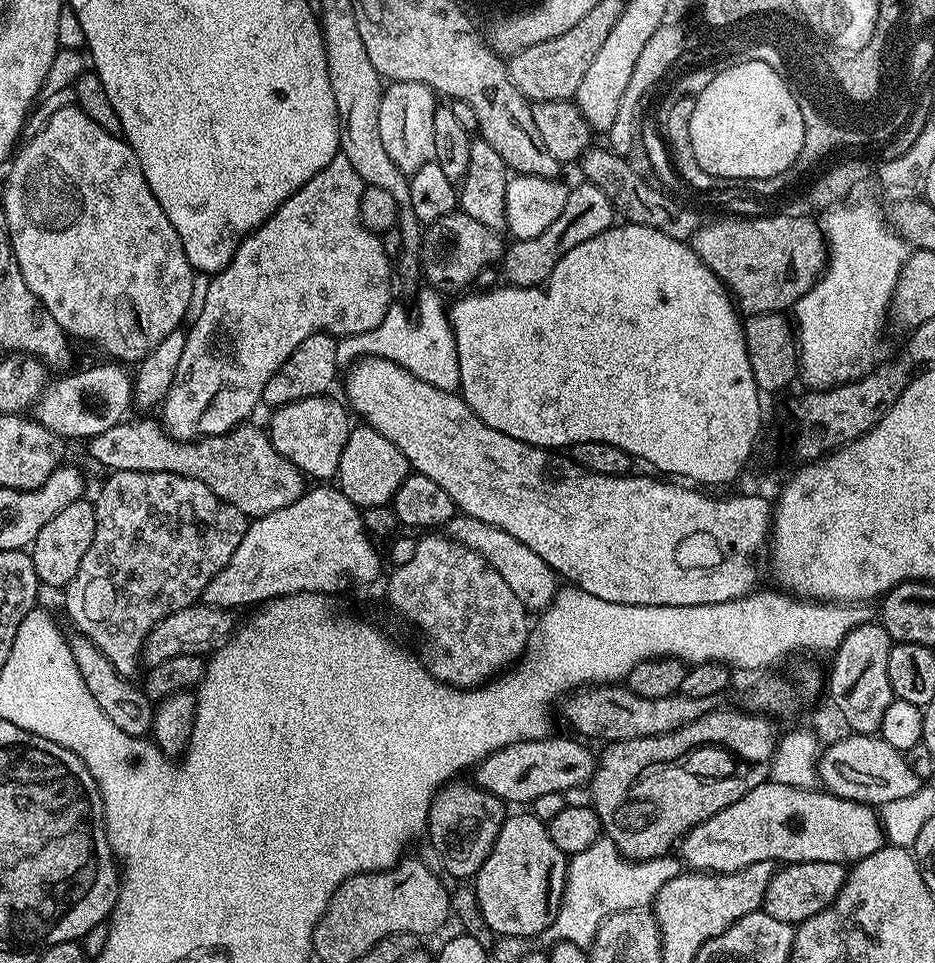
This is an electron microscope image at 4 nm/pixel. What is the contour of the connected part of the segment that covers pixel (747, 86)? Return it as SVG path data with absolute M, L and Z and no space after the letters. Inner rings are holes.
M748 61L741 65L730 66L722 69L720 73L709 82L706 90L702 90L700 95L694 99L694 114L690 119L690 143L694 150L694 158L702 170L718 178L730 179L733 182L747 182L752 179L770 179L772 176L783 177L787 168L792 163L799 161L799 152L803 144L803 120L802 113L798 108L798 103L794 100L794 94L787 88L786 82L774 71L766 62Z

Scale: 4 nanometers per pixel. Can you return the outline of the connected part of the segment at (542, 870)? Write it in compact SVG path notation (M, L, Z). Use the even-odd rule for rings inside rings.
M528 810L517 812L520 812L517 816L509 815L505 819L489 856L474 877L474 889L482 917L490 930L500 938L525 938L524 936L536 936L539 932L540 935L547 933L560 909L568 873L569 857L558 850L558 846L554 846L554 838L550 838L547 823L531 816Z

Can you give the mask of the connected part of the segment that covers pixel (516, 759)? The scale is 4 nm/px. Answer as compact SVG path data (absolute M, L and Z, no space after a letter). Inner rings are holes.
M549 734L543 740L523 740L522 742L514 742L510 746L506 746L502 750L498 750L494 754L487 756L485 760L481 760L475 765L474 784L479 788L484 788L488 792L492 792L498 799L502 800L505 805L520 804L516 806L528 806L531 800L540 800L543 796L552 796L563 794L570 787L578 787L587 785L591 781L592 775L596 773L598 763L597 753L591 752L587 748L587 743L581 742L579 739L568 736L555 736Z

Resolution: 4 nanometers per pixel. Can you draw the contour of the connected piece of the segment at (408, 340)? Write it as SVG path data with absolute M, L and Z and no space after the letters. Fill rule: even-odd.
M431 286L416 296L416 320L404 320L392 332L392 345L386 349L387 355L401 364L410 374L438 386L438 390L456 392L460 386L460 367L456 339L452 333L449 313L443 304L441 293Z

